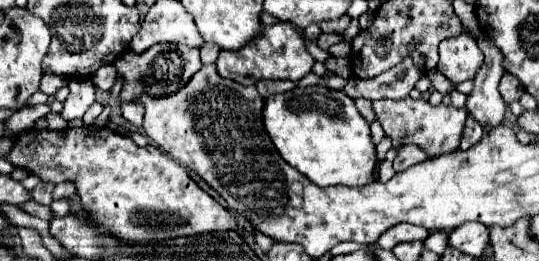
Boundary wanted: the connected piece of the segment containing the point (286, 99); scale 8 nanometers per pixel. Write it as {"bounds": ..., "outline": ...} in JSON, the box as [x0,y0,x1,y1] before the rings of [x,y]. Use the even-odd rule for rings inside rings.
{"bounds":[264,84,380,186],"outline":[[[316,84],[266,98],[264,126],[280,156],[318,186],[364,186],[378,180],[380,162],[370,124],[346,92]]]}

